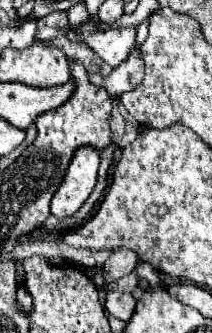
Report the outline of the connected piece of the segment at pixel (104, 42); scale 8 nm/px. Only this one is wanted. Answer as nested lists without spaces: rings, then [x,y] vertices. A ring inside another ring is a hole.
[[[119,27],[119,29],[103,29],[91,35],[79,35],[75,31],[67,31],[67,39],[73,43],[85,43],[93,49],[105,63],[117,67],[135,47],[135,27]]]

